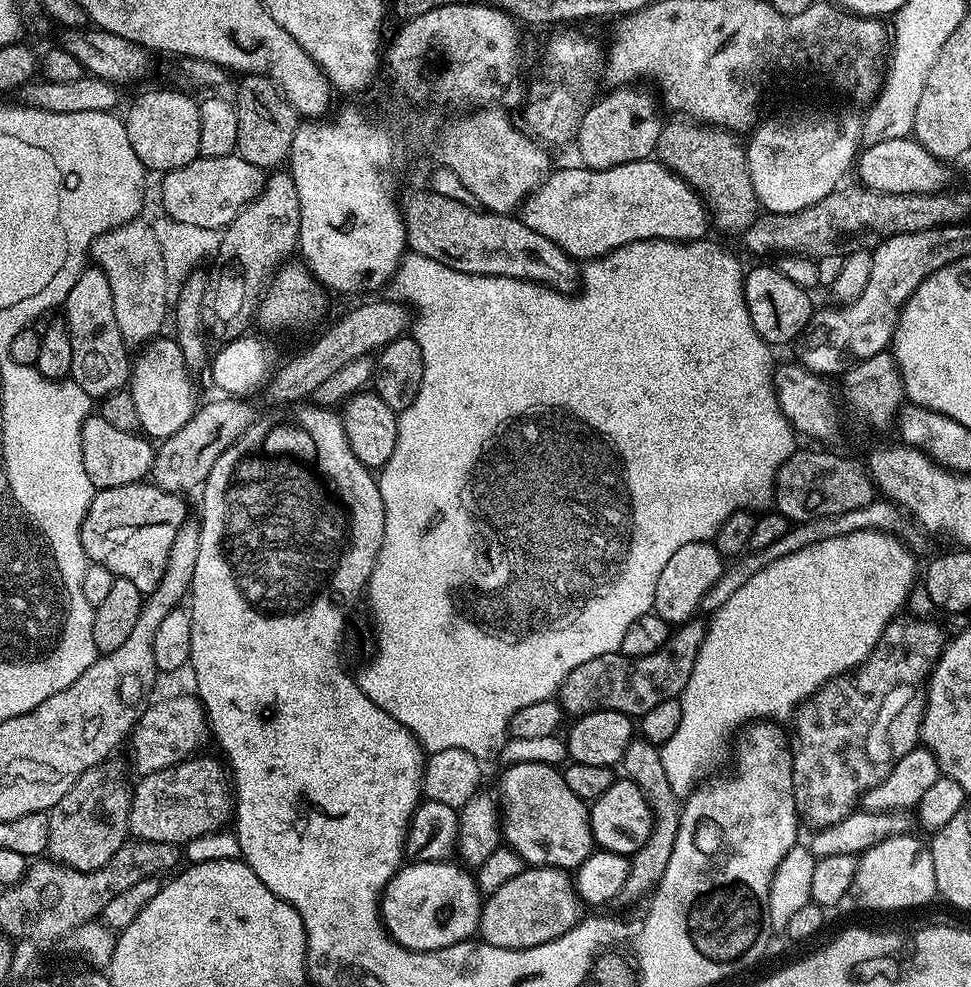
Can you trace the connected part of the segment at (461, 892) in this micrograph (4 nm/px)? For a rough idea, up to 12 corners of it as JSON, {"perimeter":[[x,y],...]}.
{"perimeter":[[405,863],[380,897],[385,931],[411,952],[471,940],[475,875]]}

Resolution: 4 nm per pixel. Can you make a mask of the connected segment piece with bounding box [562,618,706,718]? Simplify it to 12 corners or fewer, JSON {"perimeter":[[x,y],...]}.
{"perimeter":[[705,621],[679,625],[654,654],[611,652],[564,679],[579,718],[639,718],[690,682]]}

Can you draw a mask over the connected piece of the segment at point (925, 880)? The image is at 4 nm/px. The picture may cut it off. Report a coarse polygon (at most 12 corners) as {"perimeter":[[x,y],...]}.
{"perimeter":[[888,836],[856,862],[854,896],[876,912],[937,899],[932,849]]}

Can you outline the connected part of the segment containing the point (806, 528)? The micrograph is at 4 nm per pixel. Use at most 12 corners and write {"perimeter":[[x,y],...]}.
{"perimeter":[[883,498],[830,518],[793,523],[778,542],[725,567],[702,598],[715,614],[758,570],[830,538],[900,534],[905,517]]}

